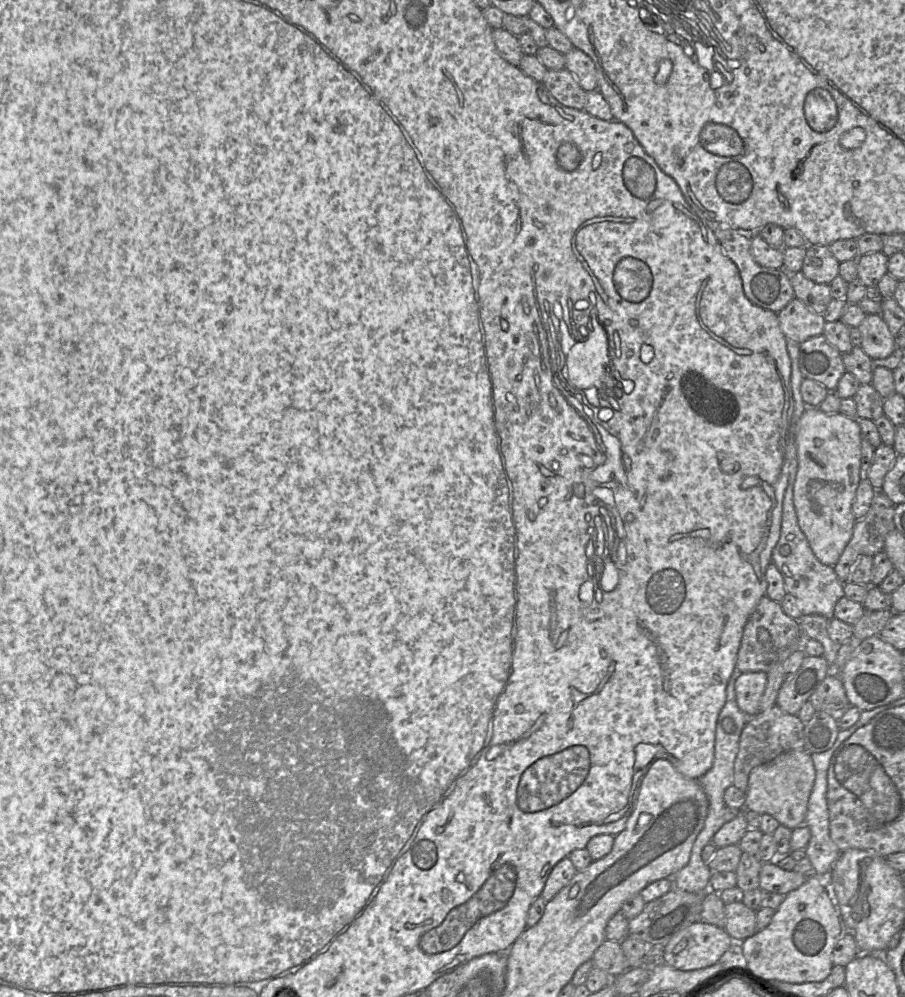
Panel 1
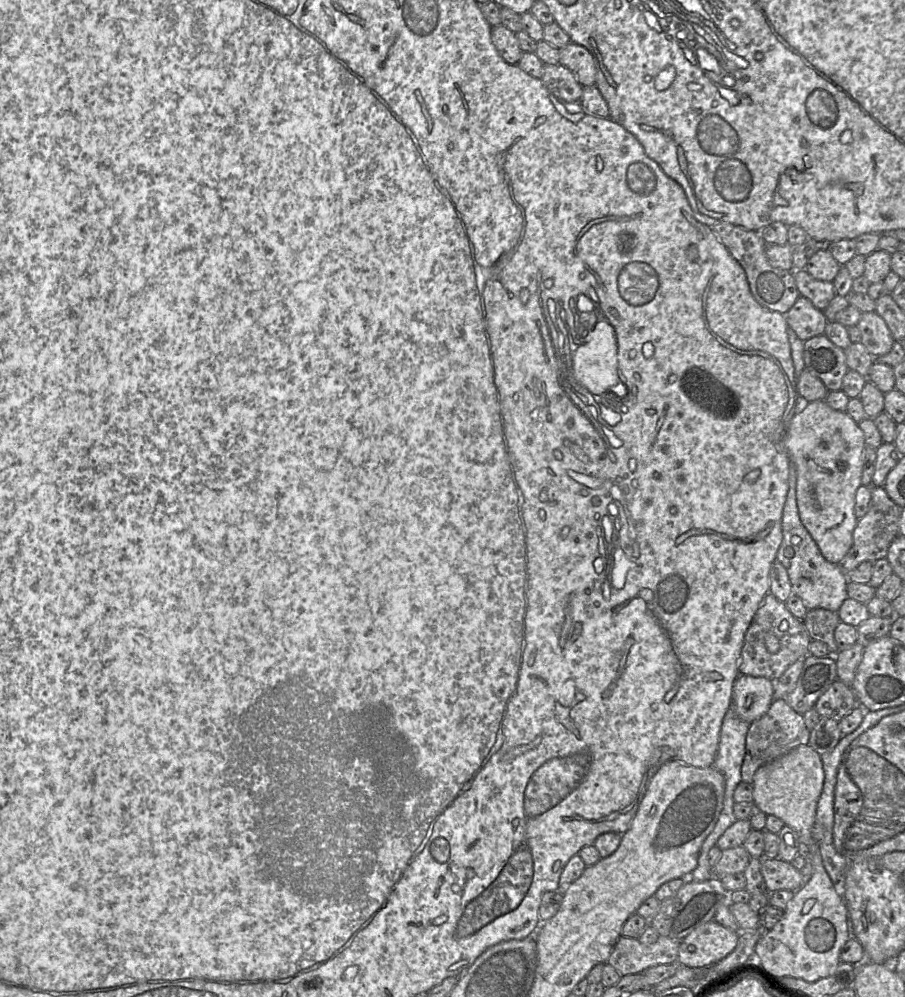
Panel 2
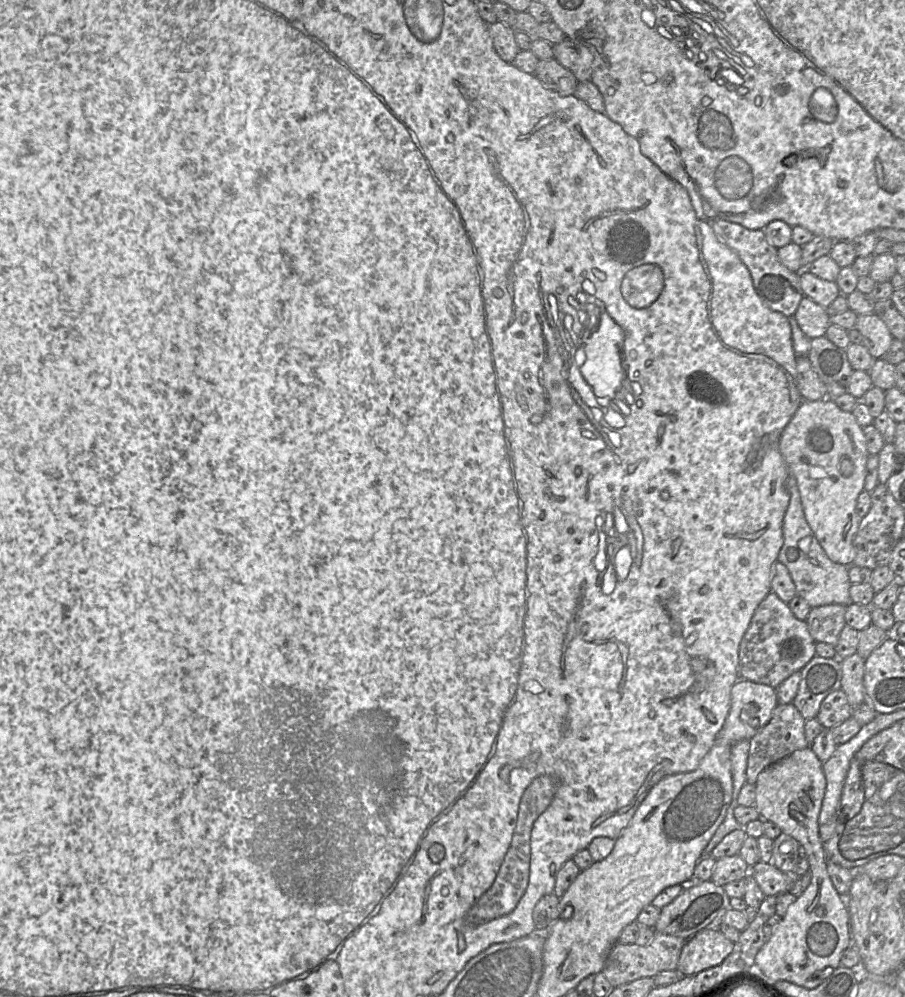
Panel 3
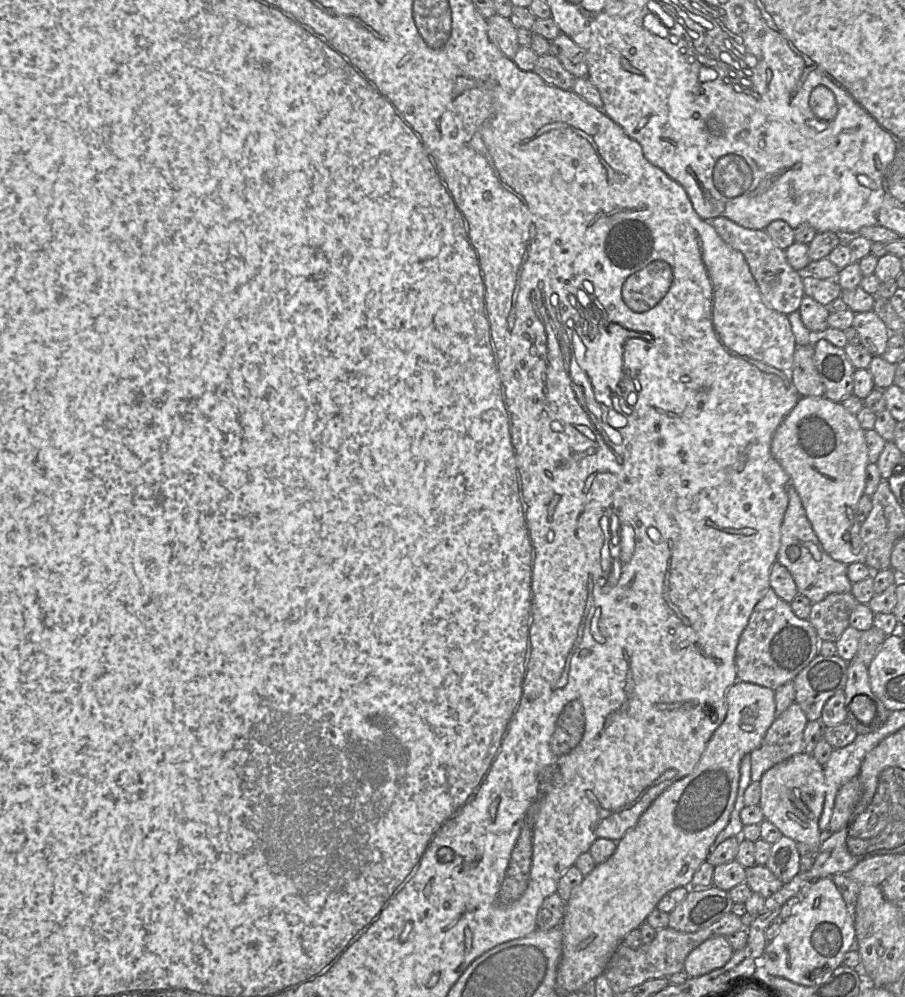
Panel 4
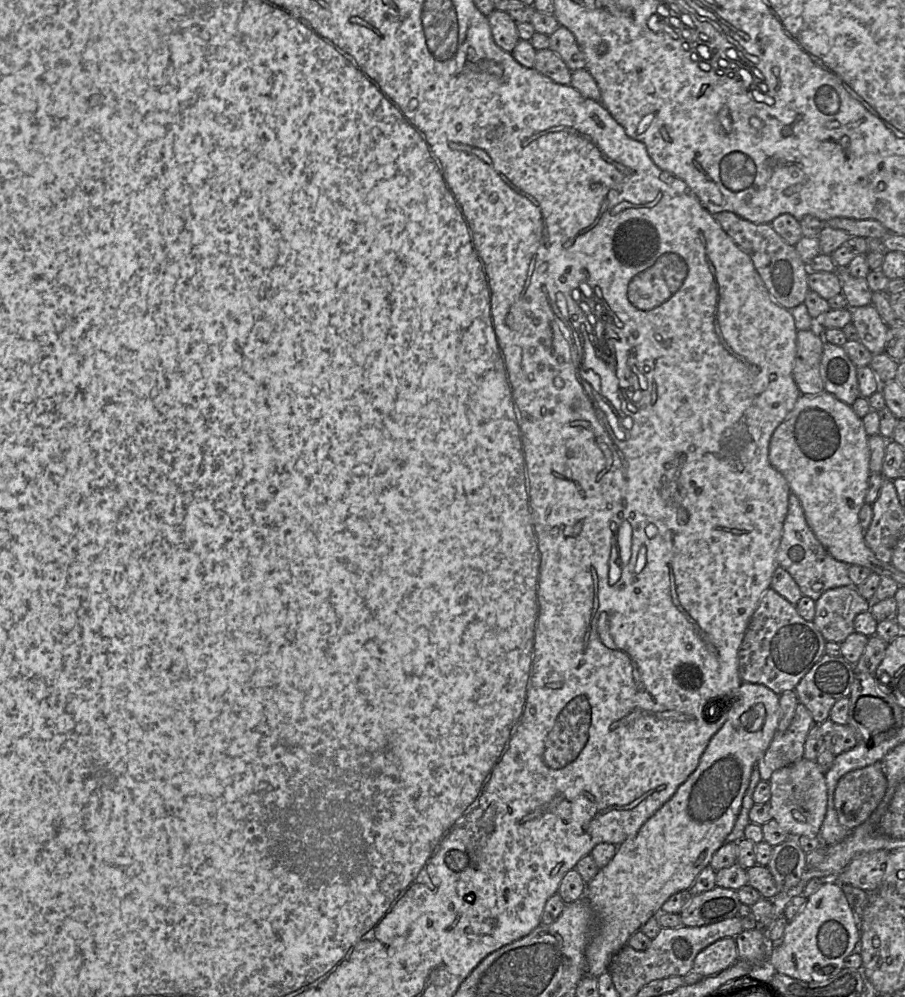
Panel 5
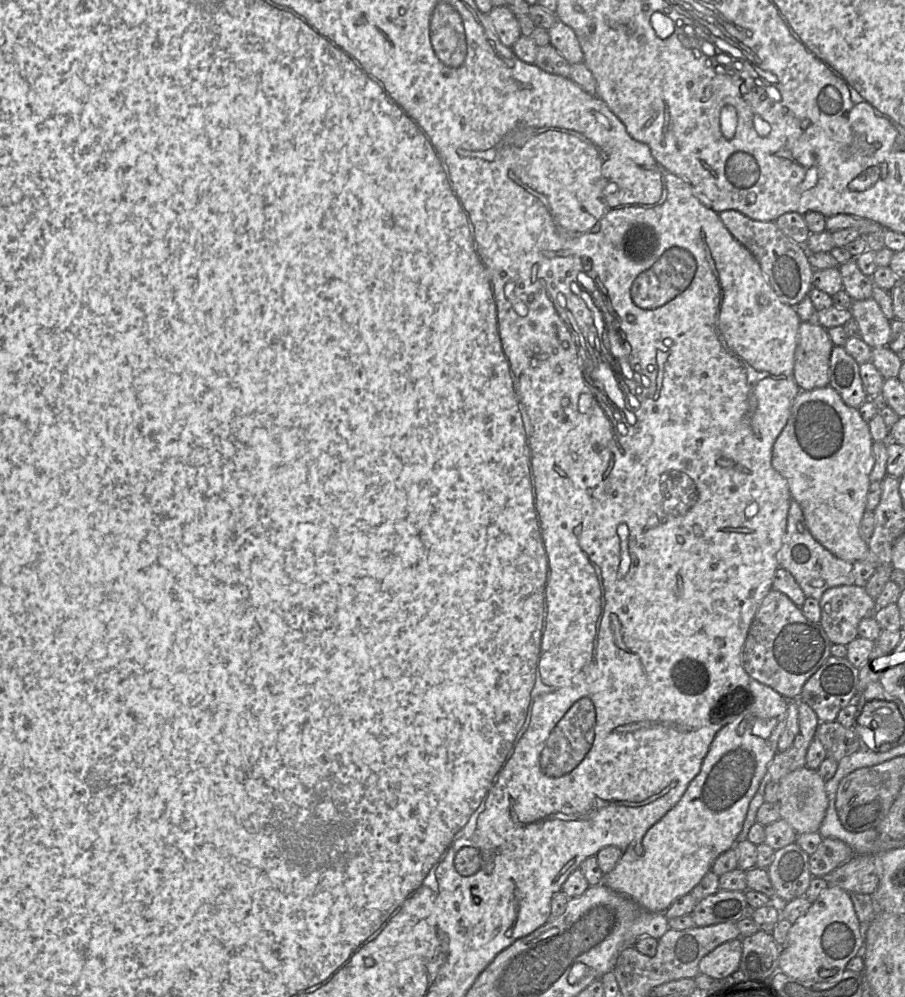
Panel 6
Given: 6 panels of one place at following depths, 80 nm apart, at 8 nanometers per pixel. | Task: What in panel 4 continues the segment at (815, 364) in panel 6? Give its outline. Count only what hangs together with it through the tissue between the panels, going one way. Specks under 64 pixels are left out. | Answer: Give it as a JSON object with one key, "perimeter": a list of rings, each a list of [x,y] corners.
{"perimeter":[[[813,344],[796,347],[793,383],[800,397],[824,396],[824,385],[815,365]]]}

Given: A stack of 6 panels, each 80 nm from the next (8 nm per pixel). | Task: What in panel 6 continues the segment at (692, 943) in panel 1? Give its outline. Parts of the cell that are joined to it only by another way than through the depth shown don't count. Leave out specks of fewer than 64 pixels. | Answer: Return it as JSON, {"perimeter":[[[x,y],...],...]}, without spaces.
{"perimeter":[[[741,938],[727,941],[700,960],[699,971],[714,979],[726,978],[739,969],[741,956]]]}

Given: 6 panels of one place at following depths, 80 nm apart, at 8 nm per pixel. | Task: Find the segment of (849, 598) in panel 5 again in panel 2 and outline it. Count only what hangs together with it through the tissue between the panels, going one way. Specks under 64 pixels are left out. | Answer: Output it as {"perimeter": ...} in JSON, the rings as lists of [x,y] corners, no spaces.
{"perimeter":[[[823,608],[808,610],[803,619],[810,638],[825,643],[831,654],[839,652],[834,639],[834,631],[840,622],[837,612]]]}

